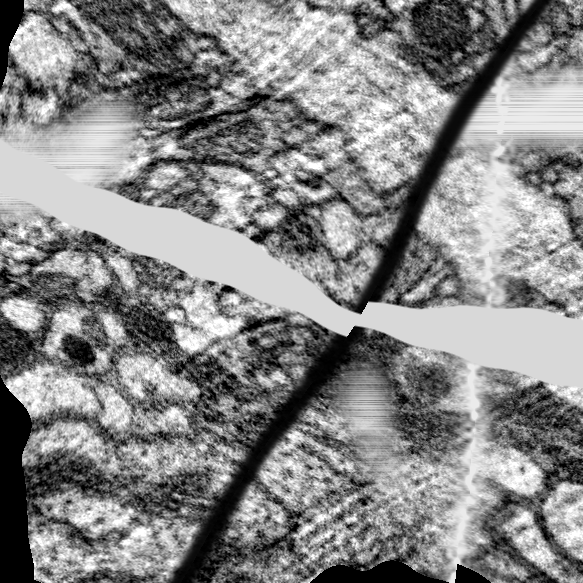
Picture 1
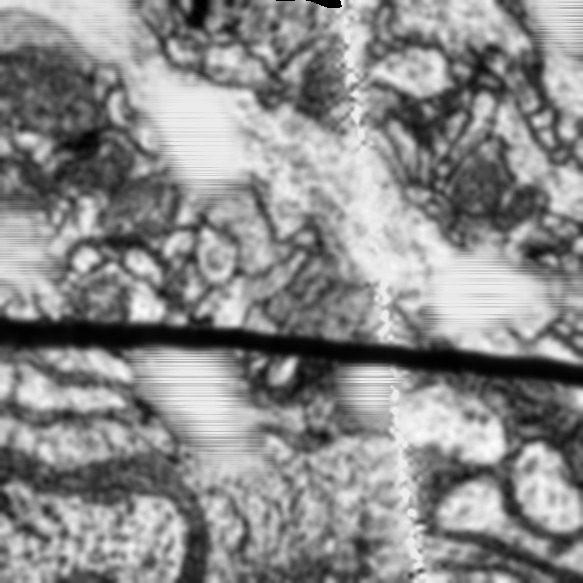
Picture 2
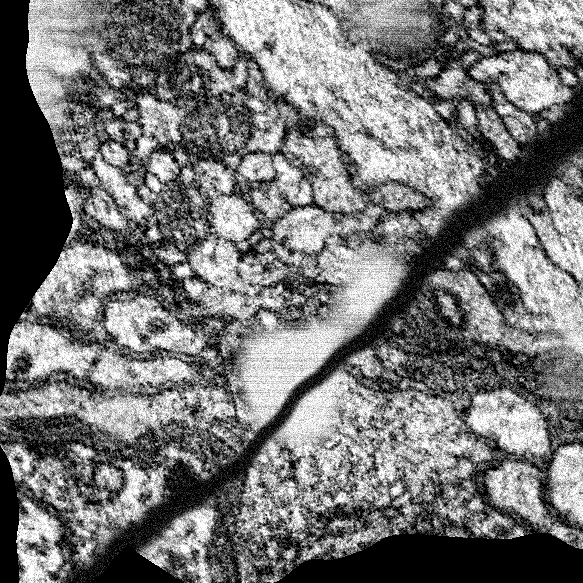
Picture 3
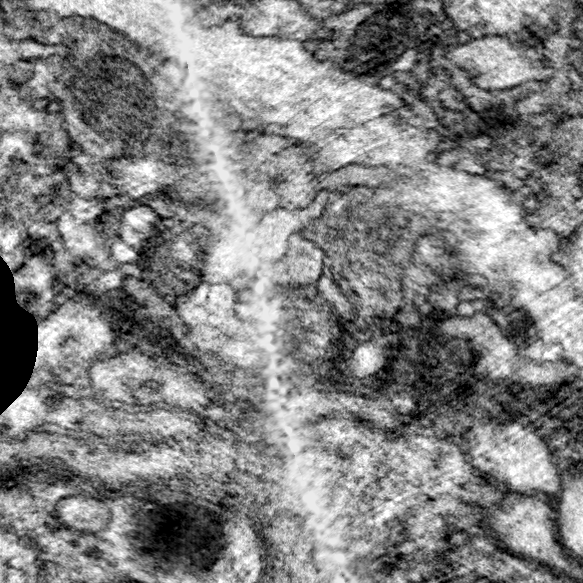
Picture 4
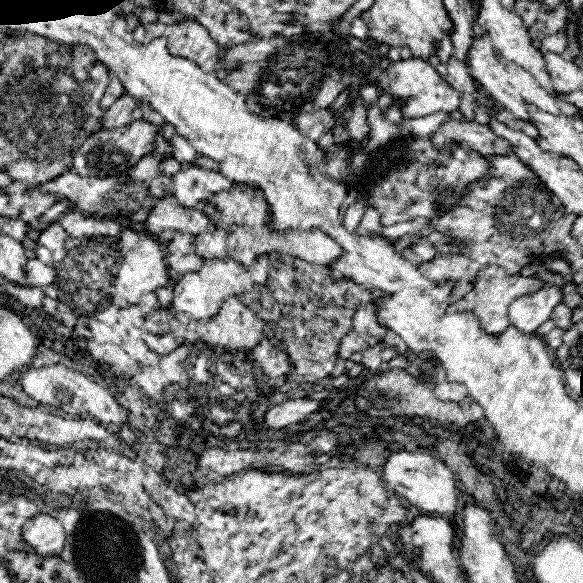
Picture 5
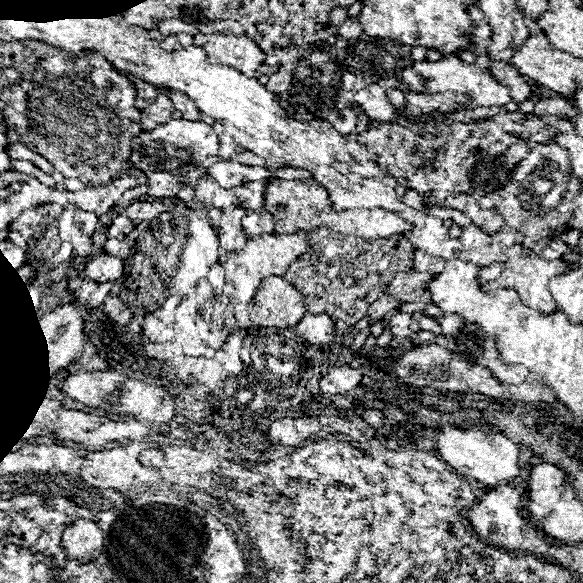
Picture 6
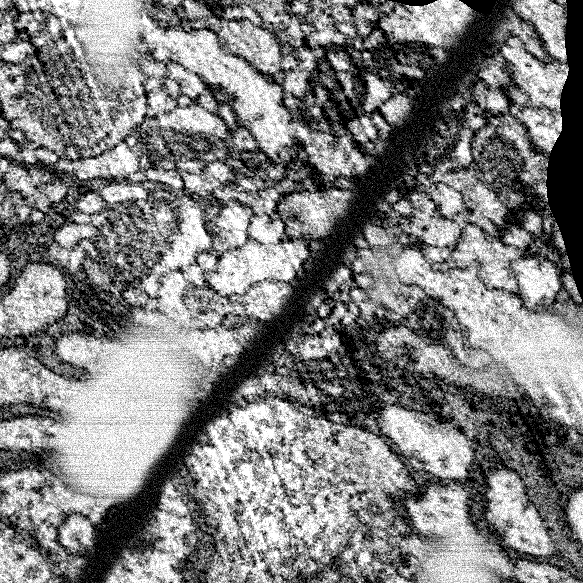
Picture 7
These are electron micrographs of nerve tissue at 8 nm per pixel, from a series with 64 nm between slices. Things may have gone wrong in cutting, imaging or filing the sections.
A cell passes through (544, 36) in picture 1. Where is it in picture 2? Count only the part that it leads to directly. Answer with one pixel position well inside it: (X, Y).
(463, 73)

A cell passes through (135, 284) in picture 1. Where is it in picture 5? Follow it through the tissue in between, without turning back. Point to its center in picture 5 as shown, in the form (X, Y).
(8, 256)

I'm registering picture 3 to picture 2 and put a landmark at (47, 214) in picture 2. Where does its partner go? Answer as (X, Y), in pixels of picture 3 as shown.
(124, 120)

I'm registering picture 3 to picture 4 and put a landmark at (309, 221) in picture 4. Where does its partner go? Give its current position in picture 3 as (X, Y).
(353, 230)

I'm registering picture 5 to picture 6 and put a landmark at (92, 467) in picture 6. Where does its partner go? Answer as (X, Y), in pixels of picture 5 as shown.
(52, 460)

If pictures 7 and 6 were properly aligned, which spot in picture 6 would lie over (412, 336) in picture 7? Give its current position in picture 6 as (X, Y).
(448, 355)

